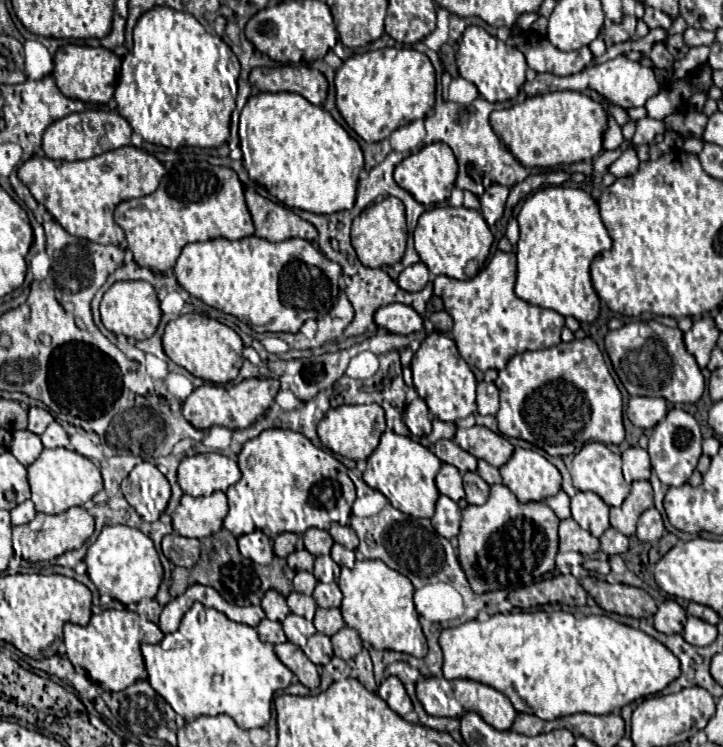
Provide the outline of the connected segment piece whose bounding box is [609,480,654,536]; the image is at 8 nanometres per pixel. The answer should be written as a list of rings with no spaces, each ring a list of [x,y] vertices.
[[[648,480],[634,482],[632,490],[630,490],[628,498],[622,502],[622,506],[610,508],[610,525],[613,528],[618,528],[622,534],[632,536],[640,514],[652,506],[654,506],[654,500],[652,500],[650,482]]]

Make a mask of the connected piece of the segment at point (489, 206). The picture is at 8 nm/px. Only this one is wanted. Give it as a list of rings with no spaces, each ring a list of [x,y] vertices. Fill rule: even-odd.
[[[492,184],[492,186],[486,188],[486,192],[480,196],[482,216],[484,216],[484,220],[486,220],[490,226],[492,226],[496,220],[502,218],[506,198],[508,198],[508,188],[502,186],[502,184]]]

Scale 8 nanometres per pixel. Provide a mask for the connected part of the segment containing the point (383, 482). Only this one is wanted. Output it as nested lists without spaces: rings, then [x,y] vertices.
[[[386,430],[380,438],[378,448],[368,458],[368,466],[364,470],[364,480],[370,488],[382,492],[390,504],[398,510],[402,510],[408,516],[414,518],[430,518],[434,514],[434,504],[440,496],[434,476],[438,474],[442,462],[422,444],[394,434],[392,430]]]

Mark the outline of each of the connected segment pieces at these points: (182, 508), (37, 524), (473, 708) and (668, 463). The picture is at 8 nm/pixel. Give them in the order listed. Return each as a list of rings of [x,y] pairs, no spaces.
[[[224,492],[212,496],[194,498],[184,494],[178,508],[172,514],[174,530],[186,538],[204,538],[222,528],[228,514],[228,502]]]
[[[74,506],[74,508],[70,508],[62,514],[54,514],[54,516],[40,512],[32,522],[28,522],[24,526],[14,526],[14,537],[12,533],[14,555],[28,560],[28,562],[52,560],[56,556],[62,556],[64,552],[80,548],[92,536],[92,532],[94,532],[94,518],[82,506]]]
[[[432,676],[432,678],[422,678],[416,684],[416,696],[422,702],[424,710],[430,716],[448,716],[448,718],[460,718],[466,712],[476,712],[484,718],[486,724],[494,726],[496,730],[510,730],[512,722],[516,718],[516,710],[512,702],[498,690],[474,682],[474,680],[446,680],[444,676]]]
[[[670,410],[668,416],[658,422],[652,430],[650,430],[650,444],[648,444],[648,454],[650,454],[650,462],[652,462],[652,470],[656,472],[656,476],[660,478],[662,484],[666,486],[682,486],[690,480],[692,472],[696,470],[698,458],[702,456],[702,434],[700,434],[700,424],[696,422],[696,418],[684,410]]]

